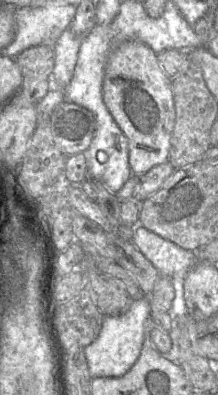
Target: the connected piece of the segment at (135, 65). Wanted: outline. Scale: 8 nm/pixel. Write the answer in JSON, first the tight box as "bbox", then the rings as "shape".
{"bbox":[103,40,176,174],"shape":[[[127,40],[110,55],[103,80],[103,100],[128,139],[129,163],[133,174],[143,174],[169,159],[176,111],[172,79],[163,71],[148,45]]]}

